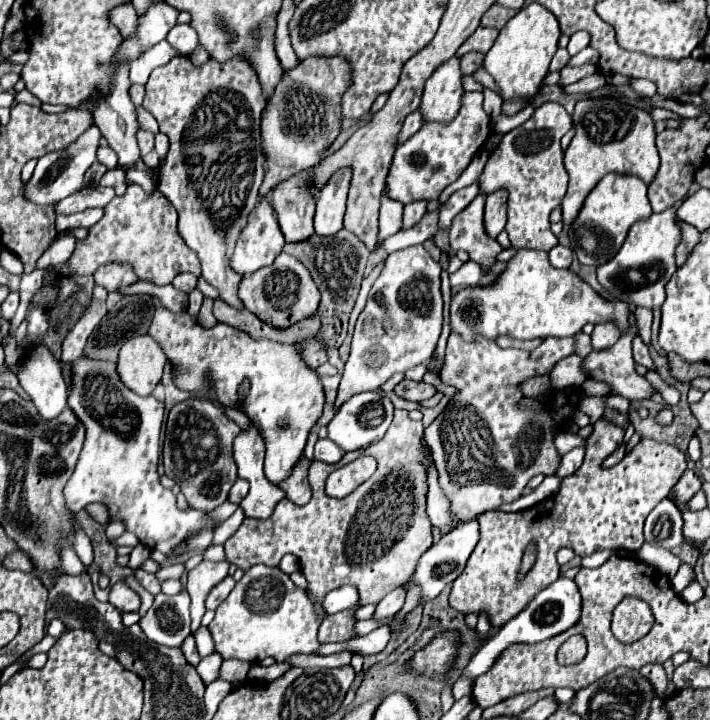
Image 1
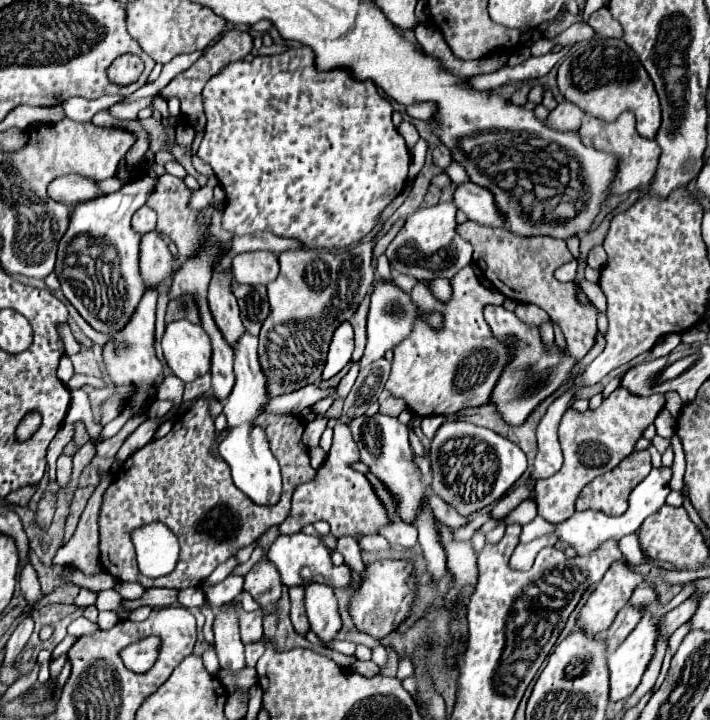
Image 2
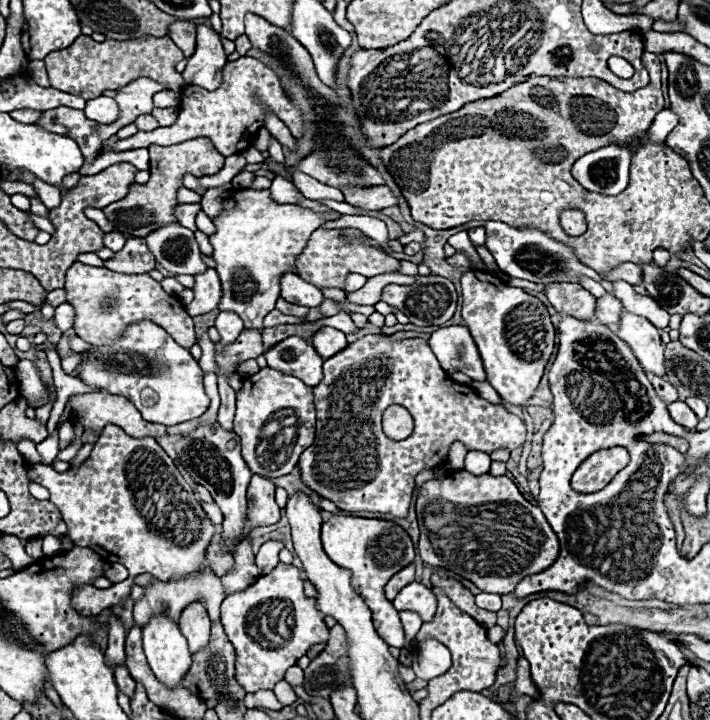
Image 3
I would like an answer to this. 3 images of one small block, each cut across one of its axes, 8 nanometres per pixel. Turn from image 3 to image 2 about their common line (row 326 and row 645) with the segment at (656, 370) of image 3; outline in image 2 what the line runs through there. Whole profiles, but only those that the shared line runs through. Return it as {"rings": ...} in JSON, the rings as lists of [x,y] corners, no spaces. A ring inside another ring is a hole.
{"rings":[[[646,614],[630,636],[608,656],[610,702],[630,696],[646,672],[658,640],[658,620]]]}

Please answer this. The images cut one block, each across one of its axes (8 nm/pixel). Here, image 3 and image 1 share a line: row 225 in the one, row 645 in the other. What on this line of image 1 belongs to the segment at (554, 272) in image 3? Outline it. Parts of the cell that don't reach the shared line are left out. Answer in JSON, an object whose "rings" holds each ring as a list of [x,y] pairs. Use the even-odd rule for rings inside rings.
{"rings":[[[560,576],[556,582],[552,582],[548,588],[544,588],[518,616],[514,616],[510,622],[506,622],[496,636],[492,636],[464,666],[462,676],[464,678],[478,678],[482,672],[486,672],[492,666],[492,660],[496,660],[498,652],[506,648],[506,644],[514,642],[528,642],[534,644],[538,640],[546,640],[550,636],[556,636],[558,632],[564,632],[566,628],[574,626],[574,602],[580,602],[580,592],[576,588],[576,582],[572,578]]]}

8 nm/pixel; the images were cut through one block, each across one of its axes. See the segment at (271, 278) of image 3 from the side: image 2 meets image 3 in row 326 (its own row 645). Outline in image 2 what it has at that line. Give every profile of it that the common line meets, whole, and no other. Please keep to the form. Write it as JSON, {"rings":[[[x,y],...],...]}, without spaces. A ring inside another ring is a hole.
{"rings":[[[248,644],[246,646],[246,666],[256,666],[258,658],[264,654],[264,644]]]}

